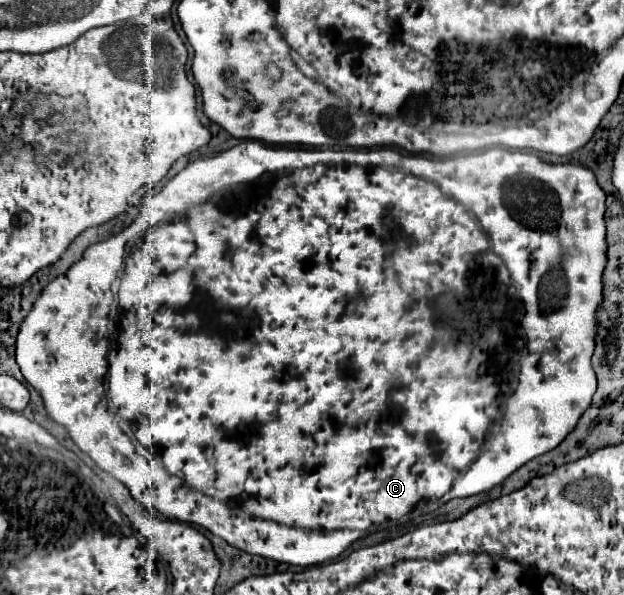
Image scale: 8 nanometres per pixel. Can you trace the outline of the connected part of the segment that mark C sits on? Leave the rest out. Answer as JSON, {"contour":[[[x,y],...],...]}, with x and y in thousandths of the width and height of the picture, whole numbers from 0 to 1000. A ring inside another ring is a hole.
{"contour":[[[388,235],[388,237],[385,237],[385,240],[383,240],[383,242],[380,242],[380,245],[373,245],[373,249],[370,249],[370,252],[361,252],[361,255],[351,255],[351,259],[348,259],[348,262],[338,262],[338,266],[319,266],[319,269],[313,269],[313,272],[306,272],[306,276],[303,276],[303,279],[300,279],[300,282],[293,282],[293,286],[290,286],[290,289],[287,289],[287,292],[284,292],[284,296],[280,296],[280,299],[277,299],[277,303],[271,303],[271,306],[268,306],[268,313],[264,313],[264,316],[261,316],[261,319],[258,319],[258,323],[252,323],[252,326],[245,326],[245,329],[236,329],[236,333],[232,333],[232,336],[229,336],[229,346],[226,346],[226,360],[223,360],[223,366],[220,366],[220,370],[216,370],[216,373],[213,373],[213,376],[210,376],[210,380],[207,380],[207,383],[200,383],[200,387],[197,387],[197,390],[191,390],[191,393],[181,393],[181,397],[175,397],[175,400],[171,400],[171,403],[165,403],[165,407],[155,407],[155,410],[149,410],[149,413],[143,413],[143,417],[141,417],[141,418],[139,418],[139,420],[138,420],[138,422],[136,422],[136,424],[135,424],[135,427],[133,427],[133,430],[131,430],[131,434],[130,434],[130,437],[123,437],[123,440],[120,440],[120,444],[117,444],[117,447],[114,447],[114,450],[111,450],[111,454],[107,454],[107,457],[104,457],[104,461],[98,461],[98,464],[91,464],[91,467],[88,467],[88,471],[82,471],[82,474],[79,474],[79,477],[75,477],[75,481],[72,481],[72,484],[69,484],[69,491],[66,491],[66,494],[63,494],[63,501],[59,501],[59,504],[56,504],[56,514],[53,514],[53,518],[50,518],[50,524],[46,524],[46,528],[43,528],[43,534],[40,534],[40,538],[37,538],[37,541],[34,541],[34,555],[30,555],[30,565],[27,565],[27,612],[30,612],[30,618],[34,618],[34,625],[37,625],[37,632],[40,632],[40,639],[43,639],[43,642],[46,642],[46,645],[50,645],[50,649],[53,649],[53,652],[56,652],[56,655],[59,655],[59,659],[63,659],[63,662],[66,662],[66,669],[69,669],[69,676],[72,676],[72,689],[75,689],[75,696],[79,696],[79,699],[82,699],[82,703],[85,703],[85,709],[88,709],[88,713],[91,713],[91,716],[95,716],[95,719],[98,719],[98,723],[95,723],[95,729],[98,729],[98,726],[101,726],[101,746],[98,746],[98,753],[101,753],[101,763],[104,763],[104,766],[120,766],[120,770],[122,770],[122,768],[123,768],[123,773],[125,773],[125,771],[128,771],[128,770],[127,770],[127,768],[125,768],[125,766],[123,766],[123,765],[122,765],[122,763],[123,763],[123,761],[122,761],[122,760],[117,760],[117,756],[111,756],[111,753],[117,753],[117,746],[120,746],[120,753],[127,753],[127,756],[130,756],[130,758],[133,758],[133,760],[136,760],[136,770],[130,770],[130,773],[127,773],[127,776],[130,776],[130,780],[136,780],[136,783],[139,783],[139,787],[146,787],[146,783],[143,783],[143,780],[146,780],[146,776],[149,776],[149,780],[154,780],[154,782],[155,782],[155,783],[157,783],[157,787],[152,787],[152,788],[151,788],[151,787],[149,787],[149,788],[147,788],[147,787],[146,787],[146,790],[149,790],[149,797],[152,797],[152,803],[149,803],[149,807],[152,807],[152,810],[155,810],[155,817],[159,817],[159,813],[163,813],[163,810],[162,810],[162,808],[163,808],[163,805],[165,805],[165,810],[167,810],[167,812],[165,812],[165,813],[175,813],[175,812],[179,812],[179,810],[181,810],[181,808],[179,808],[179,807],[189,807],[189,830],[183,830],[183,827],[186,827],[186,825],[179,825],[179,830],[178,830],[178,835],[179,835],[179,837],[181,837],[181,840],[183,840],[183,844],[184,844],[184,849],[186,849],[186,850],[188,850],[188,854],[189,854],[189,855],[191,855],[191,857],[192,857],[192,859],[194,859],[194,861],[197,861],[197,857],[194,857],[194,854],[197,854],[197,850],[213,850],[213,847],[216,847],[216,850],[220,850],[220,847],[226,847],[226,850],[229,850],[229,854],[232,854],[232,857],[239,857],[239,845],[242,845],[242,850],[245,850],[245,854],[252,854],[252,857],[255,857],[255,861],[258,861],[258,864],[264,864],[264,867],[268,867],[268,871],[280,871],[280,874],[290,874],[290,877],[300,877],[300,881],[316,881],[316,884],[325,884],[325,887],[332,887],[332,891],[335,891],[335,894],[341,894],[341,897],[345,897],[345,901],[354,901],[354,904],[357,904],[357,908],[364,908],[364,911],[370,911],[370,918],[377,918],[377,921],[383,921],[383,924],[396,924],[396,928],[399,928],[399,931],[415,931],[415,934],[421,934],[421,938],[431,938],[431,941],[444,941],[444,945],[457,945],[457,948],[473,948],[473,951],[498,951],[498,948],[514,948],[514,945],[521,945],[521,941],[530,941],[530,938],[540,938],[540,934],[543,934],[543,931],[546,931],[546,928],[550,928],[550,924],[553,924],[553,921],[556,921],[556,918],[563,918],[563,916],[564,916],[564,914],[566,914],[566,913],[567,913],[567,911],[569,911],[569,909],[572,909],[572,908],[574,908],[574,906],[577,906],[577,904],[582,904],[582,903],[585,903],[585,901],[587,901],[587,899],[588,899],[588,897],[590,897],[590,896],[593,896],[593,894],[595,894],[595,892],[596,892],[596,891],[598,891],[598,887],[599,887],[599,886],[601,886],[601,884],[603,884],[603,889],[604,889],[604,891],[607,891],[607,884],[609,884],[609,882],[611,882],[611,881],[614,881],[614,879],[617,879],[617,877],[623,877],[623,876],[631,876],[631,877],[633,877],[633,876],[639,876],[639,871],[643,871],[643,867],[649,867],[649,864],[652,864],[652,861],[655,861],[655,857],[659,857],[659,854],[662,854],[662,850],[665,850],[665,847],[668,847],[668,844],[671,844],[671,840],[678,840],[678,837],[707,837],[707,834],[710,834],[710,830],[713,830],[713,827],[716,827],[716,824],[720,824],[720,820],[723,820],[723,824],[720,824],[720,827],[716,827],[716,830],[713,830],[713,834],[710,834],[710,837],[707,837],[707,847],[710,847],[710,844],[716,844],[716,840],[723,840],[723,837],[748,837],[748,834],[758,834],[758,830],[771,830],[771,827],[780,827],[780,824],[787,824],[787,820],[793,820],[793,817],[800,817],[800,813],[806,813],[806,810],[809,810],[809,807],[813,807],[813,803],[816,803],[816,800],[819,800],[819,797],[822,797],[822,793],[825,793],[825,790],[832,790],[832,787],[835,787],[835,783],[838,783],[838,780],[845,780],[845,776],[848,776],[848,773],[854,773],[854,770],[857,770],[857,766],[867,766],[867,763],[873,763],[873,760],[880,760],[880,756],[886,756],[886,753],[889,753],[889,750],[896,750],[896,746],[899,746],[899,743],[902,743],[902,739],[905,739],[905,736],[909,736],[909,729],[912,729],[912,726],[915,726],[915,723],[918,723],[918,719],[921,719],[921,716],[925,716],[925,709],[928,709],[928,703],[931,703],[931,699],[934,699],[934,692],[938,692],[938,689],[941,689],[941,682],[944,682],[944,676],[947,676],[947,669],[950,669],[950,662],[954,662],[954,652],[957,652],[957,635],[954,635],[954,625],[950,625],[950,612],[947,612],[947,602],[950,602],[950,592],[954,592],[954,565],[957,565],[957,521],[960,521],[960,518],[963,518],[963,511],[966,511],[966,454],[970,454],[970,447],[973,447],[973,403],[970,403],[970,370],[966,370],[966,360],[970,360],[970,323],[966,323],[966,319],[963,319],[963,316],[960,316],[960,309],[957,309],[957,303],[954,303],[954,292],[950,292],[950,289],[947,289],[947,286],[944,286],[944,282],[931,282],[931,279],[921,279],[921,276],[883,276],[883,272],[873,272],[873,269],[867,269],[867,266],[864,266],[864,262],[857,262],[857,259],[851,259],[851,255],[832,255],[832,252],[809,252],[809,249],[784,249],[784,252],[774,252],[774,255],[768,255],[768,259],[745,259],[745,262],[720,262],[720,266],[684,266],[684,262],[665,262],[665,259],[662,259],[662,262],[655,262],[655,259],[643,259],[643,254],[639,254],[639,252],[636,252],[636,249],[631,249],[631,247],[607,247],[607,249],[598,249],[598,250],[566,250],[566,249],[559,249],[559,250],[554,250],[554,252],[540,252],[540,254],[537,254],[537,252],[534,252],[534,250],[521,250],[521,252],[487,252],[487,249],[486,249],[486,247],[468,247],[468,245],[447,245],[447,244],[433,244],[433,242],[421,242],[421,239],[415,239],[415,237],[413,237],[413,235]],[[508,276],[527,276],[527,277],[543,277],[543,276],[563,276],[563,277],[574,277],[574,279],[550,279],[550,286],[530,286],[530,279],[518,279],[518,282],[505,282],[505,279],[508,279]],[[425,356],[431,356],[431,360],[434,360],[434,366],[438,366],[438,373],[441,373],[441,376],[431,376],[431,373],[428,373],[428,380],[425,380],[425,376],[421,376],[421,373],[418,373],[418,363],[421,363],[421,360],[425,360]],[[236,387],[239,387],[239,400],[236,400],[236,397],[232,397],[232,407],[229,407],[229,410],[226,410],[226,413],[223,413],[223,417],[220,417],[220,420],[216,420],[216,424],[213,424],[213,427],[210,427],[210,430],[207,430],[207,434],[204,434],[204,444],[200,444],[200,447],[204,447],[204,521],[197,521],[197,528],[191,528],[191,533],[188,533],[188,534],[186,534],[186,536],[183,536],[183,534],[175,534],[175,518],[178,518],[178,516],[188,516],[188,511],[184,511],[184,508],[191,508],[191,484],[194,484],[194,481],[178,481],[178,477],[181,477],[181,471],[186,471],[186,467],[188,467],[188,464],[189,464],[189,457],[191,457],[191,450],[194,450],[194,449],[196,449],[196,444],[197,444],[197,442],[199,442],[199,434],[200,434],[200,427],[202,427],[202,425],[204,425],[204,427],[205,427],[205,424],[207,424],[207,420],[208,420],[208,418],[210,418],[210,415],[213,415],[213,413],[215,413],[215,410],[216,410],[216,407],[218,407],[218,405],[220,405],[220,403],[221,403],[221,402],[224,402],[224,400],[226,400],[226,398],[228,398],[228,397],[229,397],[229,395],[231,395],[231,393],[232,393],[232,390],[236,390]],[[787,467],[793,467],[793,481],[787,481],[787,484],[780,484],[780,514],[768,514],[768,521],[742,521],[742,518],[739,518],[739,514],[736,514],[736,511],[745,511],[745,514],[752,514],[752,508],[748,508],[748,494],[755,494],[755,481],[758,481],[758,484],[768,484],[768,487],[771,487],[771,481],[774,481],[774,474],[777,474],[777,477],[787,477]],[[817,484],[819,484],[819,486],[821,486],[821,487],[822,487],[822,489],[821,489],[821,492],[819,492],[819,494],[825,494],[825,496],[827,496],[827,497],[825,497],[825,499],[827,499],[827,501],[829,501],[829,503],[832,503],[832,504],[833,504],[833,506],[837,506],[837,509],[838,509],[838,514],[841,514],[841,531],[838,531],[838,536],[837,536],[837,541],[832,541],[832,538],[819,538],[819,534],[822,534],[822,531],[825,531],[825,528],[822,528],[822,524],[829,524],[829,504],[825,504],[825,501],[817,501]],[[723,491],[729,491],[729,494],[739,494],[739,501],[745,501],[745,504],[742,504],[742,508],[736,508],[736,511],[729,511],[729,514],[723,514],[723,531],[720,531],[720,534],[707,534],[707,528],[710,528],[710,531],[713,531],[713,518],[716,518],[716,514],[697,514],[697,518],[700,518],[700,521],[697,521],[697,518],[694,518],[694,514],[691,514],[691,521],[688,521],[688,511],[689,511],[689,513],[694,513],[694,509],[696,509],[696,508],[697,508],[697,504],[700,504],[700,501],[707,501],[707,497],[710,497],[710,494],[723,494]],[[325,509],[351,509],[351,521],[364,521],[364,523],[354,523],[354,524],[351,524],[351,526],[349,526],[349,531],[348,531],[348,534],[345,534],[345,528],[338,528],[338,541],[330,541],[330,539],[329,539],[329,538],[330,538],[330,536],[332,536],[332,534],[330,534],[330,533],[332,533],[332,524],[333,524],[333,521],[332,521],[332,519],[337,519],[337,516],[335,516],[335,518],[333,518],[333,514],[330,514],[330,518],[329,518],[329,516],[327,516],[327,518],[325,518]],[[813,541],[816,541],[816,571],[813,571],[813,575],[816,575],[816,595],[813,595],[813,588],[800,588],[800,578],[803,578],[803,582],[806,582],[806,555],[813,555],[813,548],[809,548],[809,545],[813,545]],[[838,555],[841,555],[841,561],[845,561],[845,592],[841,592],[841,595],[838,595],[838,598],[835,598],[835,605],[832,605],[832,649],[829,649],[829,655],[825,655],[825,662],[822,662],[822,666],[819,666],[819,669],[816,669],[816,672],[813,672],[813,686],[809,686],[809,696],[806,696],[806,706],[803,706],[803,716],[800,716],[800,729],[796,729],[796,731],[793,731],[793,733],[792,733],[792,734],[788,734],[788,736],[785,736],[785,738],[784,738],[784,739],[782,739],[782,741],[780,741],[780,748],[779,748],[779,750],[777,750],[777,751],[776,751],[776,756],[774,756],[774,763],[768,763],[768,760],[771,760],[771,750],[774,750],[774,736],[777,736],[777,733],[780,733],[780,729],[784,729],[784,723],[787,723],[787,716],[790,716],[790,706],[796,706],[796,703],[800,703],[800,696],[803,696],[803,676],[809,676],[809,666],[813,666],[813,652],[819,652],[819,645],[822,645],[822,639],[825,639],[825,632],[822,632],[822,629],[825,629],[825,622],[829,622],[829,618],[825,618],[825,615],[822,615],[822,612],[829,612],[829,607],[830,607],[830,603],[832,603],[832,597],[833,597],[833,595],[835,595],[835,592],[838,592],[838,585],[841,585],[841,568],[838,568]],[[380,834],[393,834],[393,840],[399,840],[399,850],[405,850],[405,840],[409,840],[409,857],[405,857],[405,861],[409,861],[409,864],[412,864],[412,867],[425,867],[425,871],[431,871],[431,874],[434,874],[434,877],[428,877],[428,874],[421,874],[421,871],[409,871],[409,867],[396,867],[396,864],[380,864],[380,861],[373,861],[373,857],[370,857],[370,854],[367,854],[367,850],[364,850],[364,847],[361,847],[361,844],[367,844],[367,840],[373,840],[373,837],[380,837]]]}

